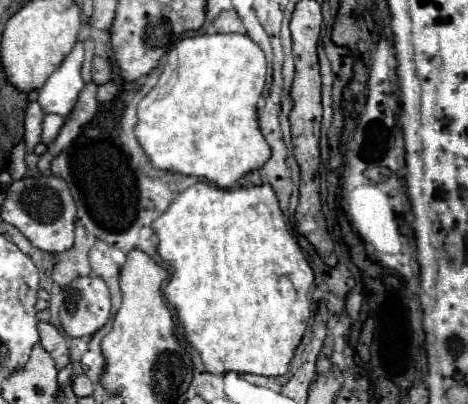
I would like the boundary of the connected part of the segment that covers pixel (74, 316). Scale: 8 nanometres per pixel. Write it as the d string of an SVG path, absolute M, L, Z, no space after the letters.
M79 276L65 288L65 302L59 310L63 330L69 336L95 334L111 312L107 284L99 276Z

